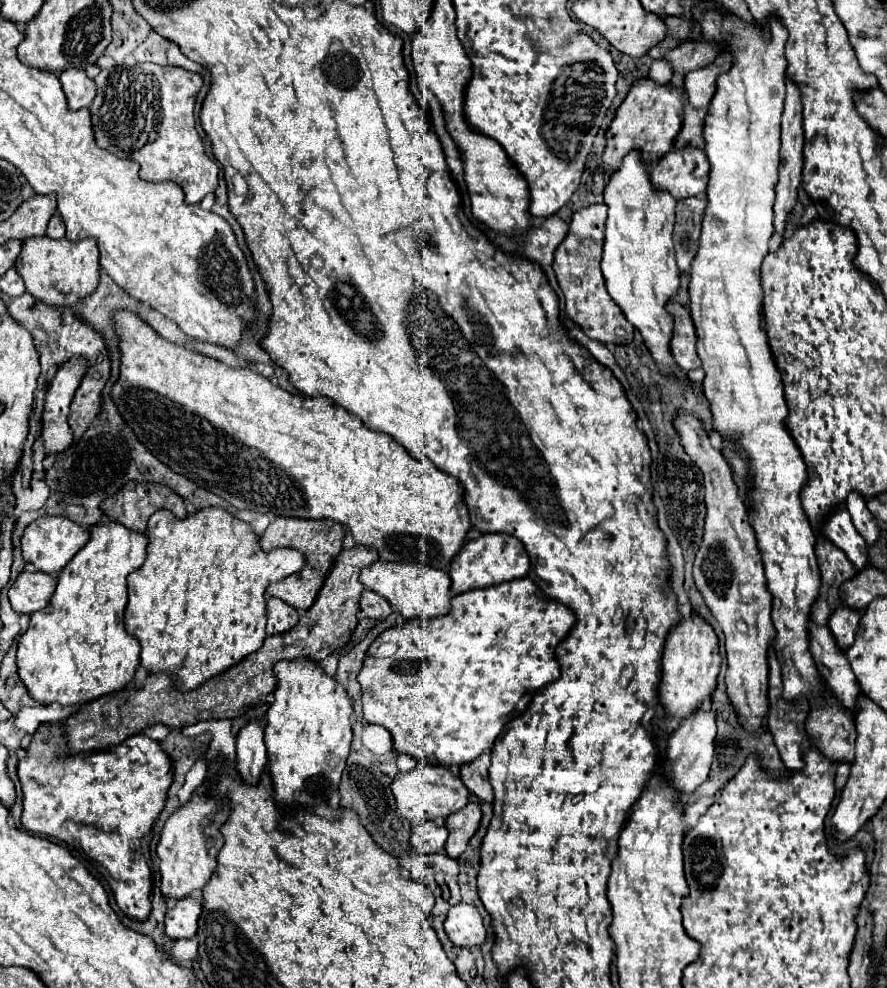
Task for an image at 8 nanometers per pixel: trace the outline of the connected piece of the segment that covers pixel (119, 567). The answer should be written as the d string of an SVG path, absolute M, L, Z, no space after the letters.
M107 521L89 529L89 541L59 573L57 589L49 605L31 615L29 629L21 635L17 647L17 667L29 695L41 703L87 703L101 695L123 689L139 667L139 641L125 629L123 615L128 602L127 575L145 561L147 537L137 531L127 531L121 523Z

